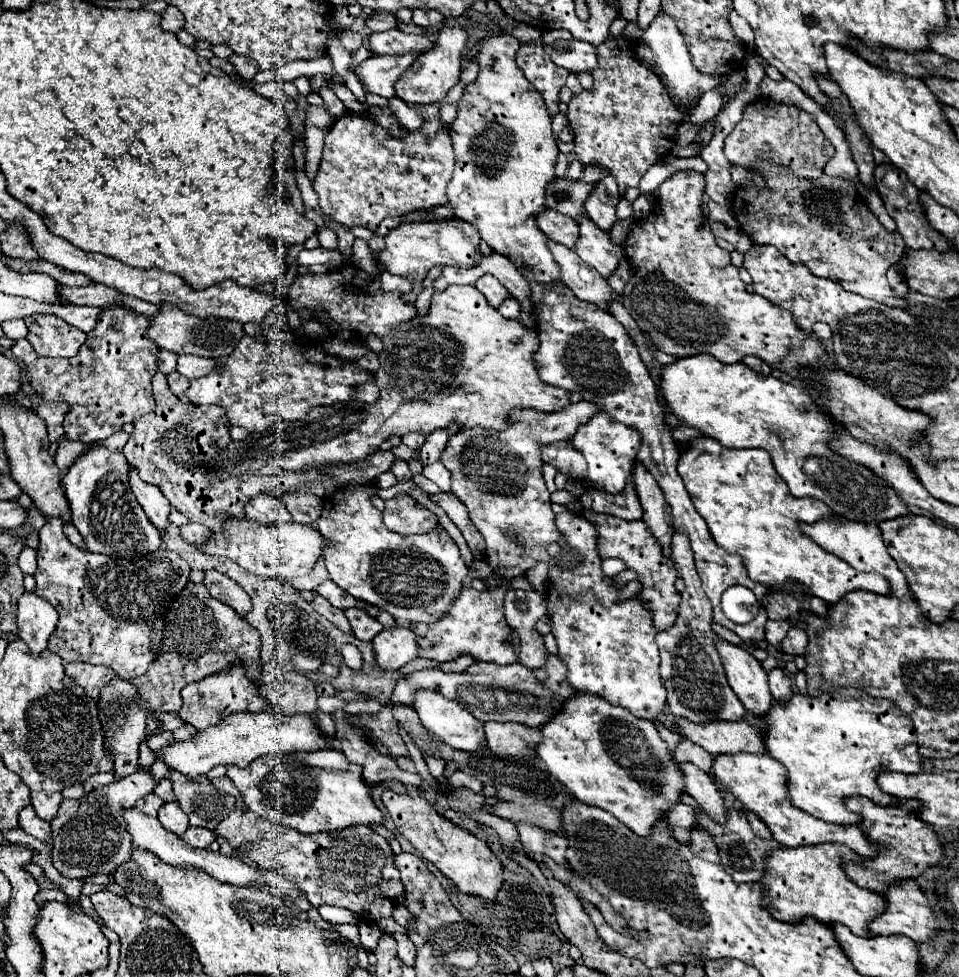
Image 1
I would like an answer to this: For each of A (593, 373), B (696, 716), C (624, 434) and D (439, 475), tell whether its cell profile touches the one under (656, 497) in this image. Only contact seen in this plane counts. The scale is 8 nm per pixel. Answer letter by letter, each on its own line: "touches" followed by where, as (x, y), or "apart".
A: touches (661, 491)
B: touches (670, 544)
C: touches (632, 469)
D: apart

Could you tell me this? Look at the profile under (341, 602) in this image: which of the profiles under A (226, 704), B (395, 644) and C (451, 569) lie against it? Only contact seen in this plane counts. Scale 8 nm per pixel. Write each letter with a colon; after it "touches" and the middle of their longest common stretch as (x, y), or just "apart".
A: apart
B: apart
C: touches (345, 590)

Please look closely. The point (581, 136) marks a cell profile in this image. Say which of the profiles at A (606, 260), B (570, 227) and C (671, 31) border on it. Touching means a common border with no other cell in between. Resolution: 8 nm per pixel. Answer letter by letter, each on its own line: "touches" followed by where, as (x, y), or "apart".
A: apart
B: apart
C: touches (658, 78)

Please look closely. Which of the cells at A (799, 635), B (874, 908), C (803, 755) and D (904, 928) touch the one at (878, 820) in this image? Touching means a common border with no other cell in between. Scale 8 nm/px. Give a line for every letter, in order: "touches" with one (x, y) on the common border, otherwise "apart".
A: apart
B: touches (856, 883)
C: touches (869, 799)
D: touches (898, 881)

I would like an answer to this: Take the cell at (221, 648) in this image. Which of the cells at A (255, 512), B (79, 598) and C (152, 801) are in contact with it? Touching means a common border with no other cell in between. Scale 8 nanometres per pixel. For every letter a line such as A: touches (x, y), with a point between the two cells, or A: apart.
A: apart
B: touches (163, 634)
C: apart

